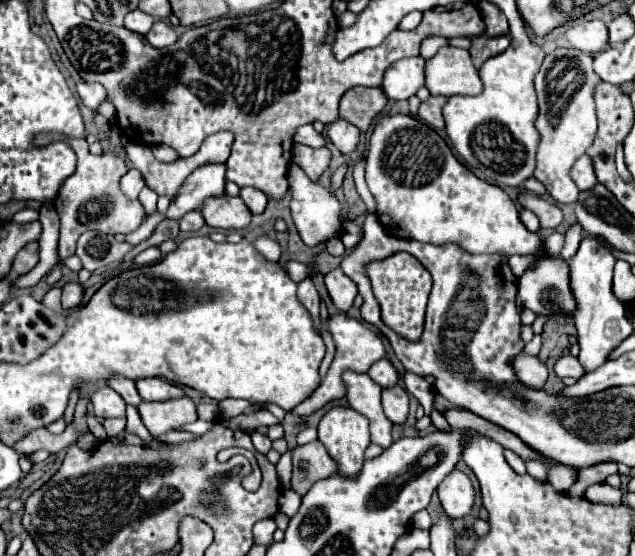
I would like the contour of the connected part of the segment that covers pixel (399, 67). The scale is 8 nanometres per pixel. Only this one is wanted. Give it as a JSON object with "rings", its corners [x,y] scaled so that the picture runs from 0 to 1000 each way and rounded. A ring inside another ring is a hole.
{"rings":[[[665,101],[633,104],[608,126],[602,158],[614,180],[639,180],[668,155],[668,129],[671,108]]]}

